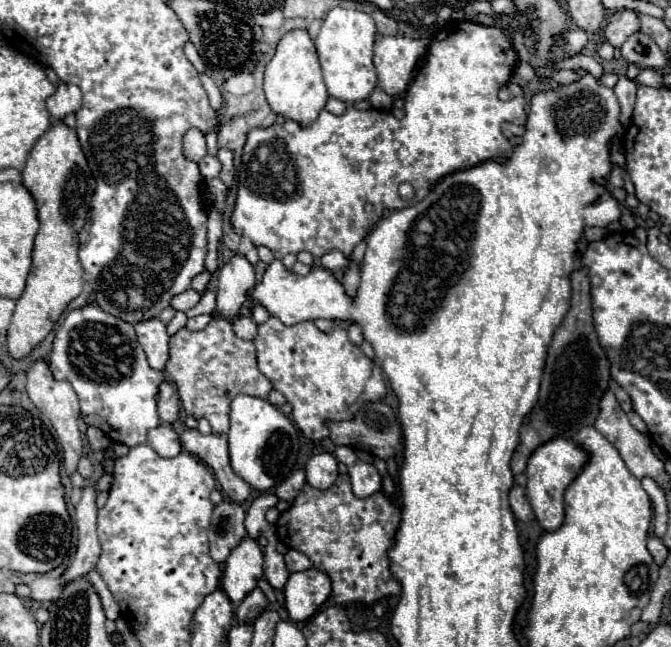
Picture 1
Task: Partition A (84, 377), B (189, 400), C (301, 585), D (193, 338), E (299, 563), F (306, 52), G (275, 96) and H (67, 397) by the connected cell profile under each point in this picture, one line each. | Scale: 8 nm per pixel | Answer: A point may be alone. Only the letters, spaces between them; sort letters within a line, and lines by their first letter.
A
B D
C
E
F G
H

